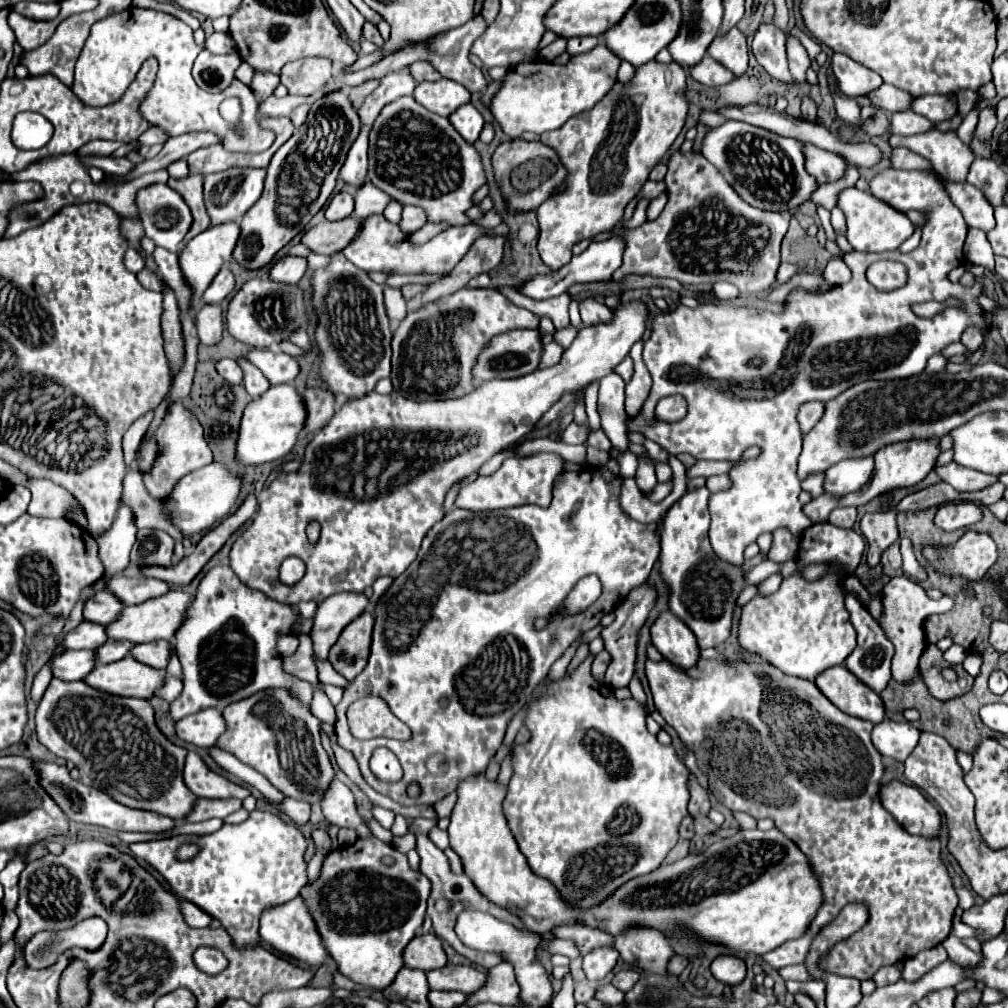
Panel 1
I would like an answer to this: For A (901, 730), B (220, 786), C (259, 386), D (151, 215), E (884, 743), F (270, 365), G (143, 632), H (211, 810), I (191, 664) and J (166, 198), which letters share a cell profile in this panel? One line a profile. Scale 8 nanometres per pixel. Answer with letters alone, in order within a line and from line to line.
A E
B
C
D J
F
G
H
I

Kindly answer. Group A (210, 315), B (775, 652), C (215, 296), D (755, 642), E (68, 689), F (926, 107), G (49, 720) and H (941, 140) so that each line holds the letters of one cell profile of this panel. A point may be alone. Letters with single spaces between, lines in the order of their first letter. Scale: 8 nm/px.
A
B D
C
E G
F
H

